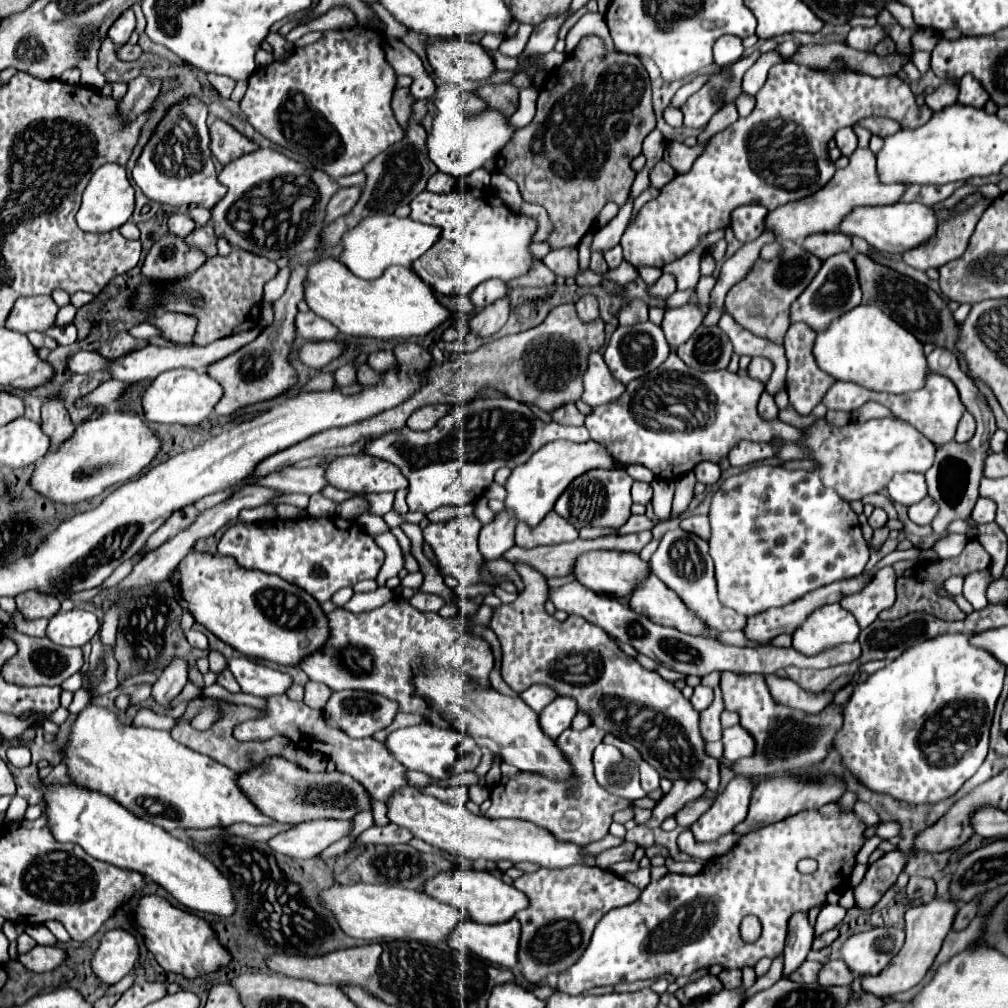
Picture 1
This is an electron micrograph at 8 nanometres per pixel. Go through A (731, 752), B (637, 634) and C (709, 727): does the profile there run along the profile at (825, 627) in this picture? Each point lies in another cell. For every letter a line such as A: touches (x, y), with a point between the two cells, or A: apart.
A: apart
B: touches (823, 651)
C: apart

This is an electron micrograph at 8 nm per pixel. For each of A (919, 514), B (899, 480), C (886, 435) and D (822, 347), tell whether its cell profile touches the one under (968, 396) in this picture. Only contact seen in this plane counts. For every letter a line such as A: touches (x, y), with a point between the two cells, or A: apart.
A: touches (938, 507)
B: touches (925, 483)
C: touches (933, 461)
D: touches (927, 364)

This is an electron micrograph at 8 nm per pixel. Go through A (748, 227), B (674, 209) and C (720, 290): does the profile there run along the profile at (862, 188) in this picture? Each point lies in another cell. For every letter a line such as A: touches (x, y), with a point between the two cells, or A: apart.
A: touches (763, 222)
B: touches (807, 195)
C: touches (769, 234)

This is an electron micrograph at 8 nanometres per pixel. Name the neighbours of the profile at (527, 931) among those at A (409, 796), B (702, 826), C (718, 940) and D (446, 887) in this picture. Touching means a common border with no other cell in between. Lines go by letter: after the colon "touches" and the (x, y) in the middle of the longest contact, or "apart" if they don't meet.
A: touches (567, 869)
B: apart
C: touches (594, 928)
D: touches (526, 895)

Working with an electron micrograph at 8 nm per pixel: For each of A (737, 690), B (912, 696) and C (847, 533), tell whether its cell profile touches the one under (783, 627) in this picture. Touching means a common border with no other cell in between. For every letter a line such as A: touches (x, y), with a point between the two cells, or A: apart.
A: apart
B: apart
C: touches (806, 593)

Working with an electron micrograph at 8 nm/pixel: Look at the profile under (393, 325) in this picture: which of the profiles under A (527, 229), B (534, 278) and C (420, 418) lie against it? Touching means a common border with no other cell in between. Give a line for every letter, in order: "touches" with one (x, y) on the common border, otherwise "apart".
A: touches (420, 277)
B: apart
C: apart

